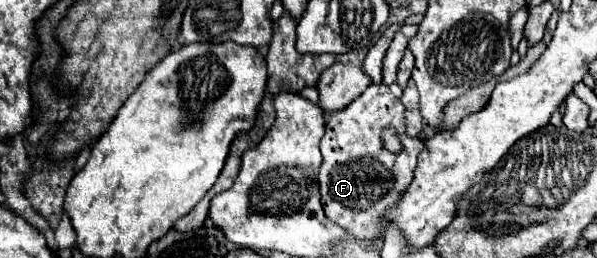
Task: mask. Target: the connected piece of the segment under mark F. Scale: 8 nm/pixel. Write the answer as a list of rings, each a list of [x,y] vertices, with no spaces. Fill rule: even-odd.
[[[369,85],[367,91],[343,111],[331,113],[321,139],[323,163],[319,169],[321,203],[329,221],[353,231],[359,237],[377,237],[381,233],[381,213],[397,201],[397,195],[409,185],[417,155],[425,147],[423,141],[405,135],[403,103],[393,97],[387,85]],[[385,127],[397,129],[403,145],[399,153],[391,153],[383,145]]]

